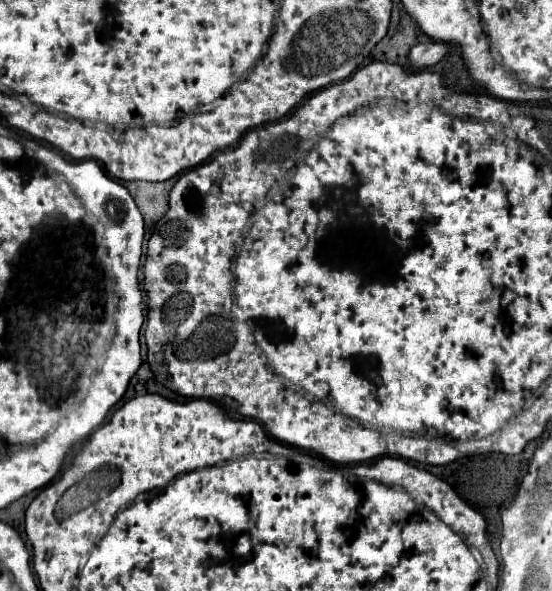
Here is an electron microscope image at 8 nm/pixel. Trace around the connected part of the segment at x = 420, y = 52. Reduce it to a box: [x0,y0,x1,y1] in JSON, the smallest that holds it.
[410,41,450,67]

